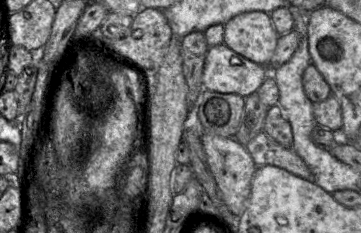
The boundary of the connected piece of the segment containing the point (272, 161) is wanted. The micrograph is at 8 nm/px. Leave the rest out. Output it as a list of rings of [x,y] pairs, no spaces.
[[[264,131],[245,147],[257,166],[276,166],[306,180],[312,180],[311,170],[293,148],[281,146]]]

